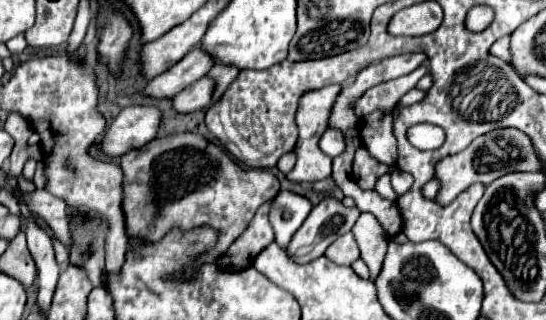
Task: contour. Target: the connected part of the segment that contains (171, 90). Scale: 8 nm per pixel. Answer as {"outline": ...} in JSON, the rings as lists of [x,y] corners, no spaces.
{"outline":[[[194,47],[184,59],[180,59],[172,69],[164,71],[162,75],[154,77],[144,93],[152,97],[174,97],[190,83],[198,81],[200,77],[208,75],[210,67],[214,65],[214,57],[210,53],[204,53],[204,49]]]}

